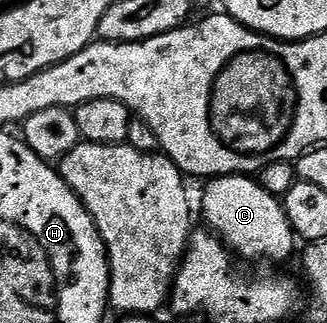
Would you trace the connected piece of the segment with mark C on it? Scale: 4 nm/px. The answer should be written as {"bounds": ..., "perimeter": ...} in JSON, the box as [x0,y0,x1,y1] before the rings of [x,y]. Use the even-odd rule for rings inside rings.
{"bounds":[202,174,296,263],"perimeter":[[[249,174],[219,175],[205,184],[206,192],[202,195],[202,215],[206,218],[205,226],[217,235],[235,256],[243,255],[246,259],[258,259],[261,255],[271,255],[276,262],[282,263],[294,251],[296,236],[286,216],[286,208],[279,196],[268,193],[257,178]]]}

